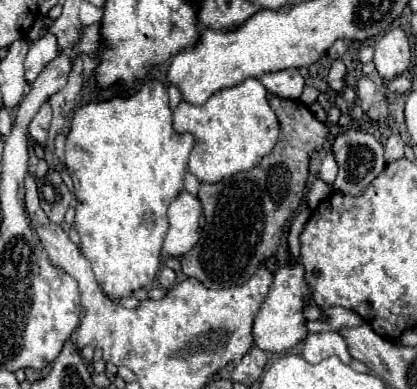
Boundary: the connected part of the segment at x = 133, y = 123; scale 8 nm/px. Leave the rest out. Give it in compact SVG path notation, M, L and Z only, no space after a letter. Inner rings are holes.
M156 80L144 82L144 86L128 98L92 102L74 114L66 136L66 166L78 198L74 224L80 234L80 252L90 260L96 280L110 300L128 298L136 290L152 286L160 268L162 242L168 232L166 210L170 200L182 192L192 146L192 134L174 132L166 88Z

